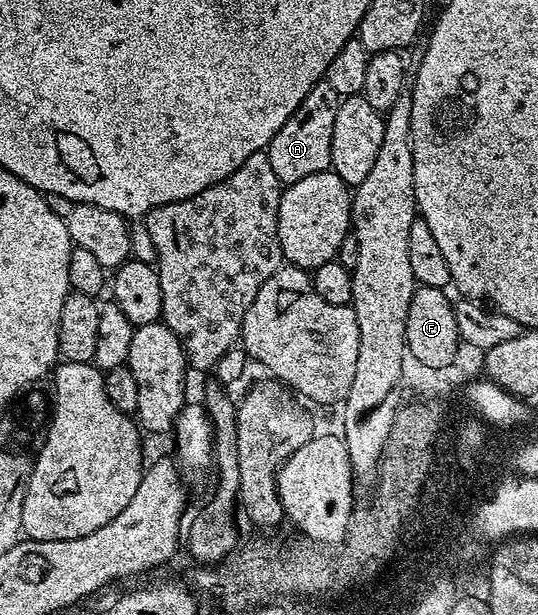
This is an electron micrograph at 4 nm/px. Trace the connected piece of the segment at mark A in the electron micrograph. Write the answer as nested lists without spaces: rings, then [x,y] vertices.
[[[319,81],[310,87],[310,95],[298,103],[298,111],[294,111],[294,115],[282,123],[278,135],[274,135],[266,150],[270,167],[274,167],[274,175],[278,175],[281,186],[298,183],[298,179],[306,179],[306,175],[331,170],[330,143],[334,139],[334,119],[338,115],[341,100],[338,91],[334,91],[328,81]]]

